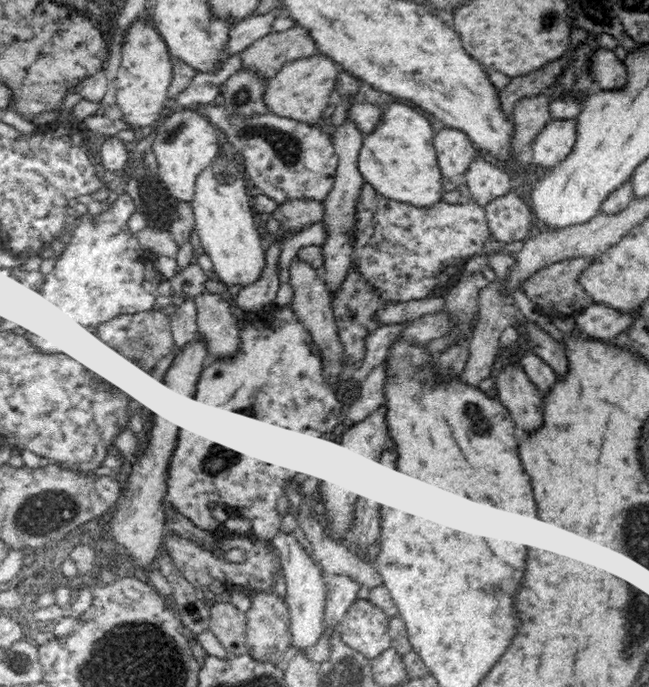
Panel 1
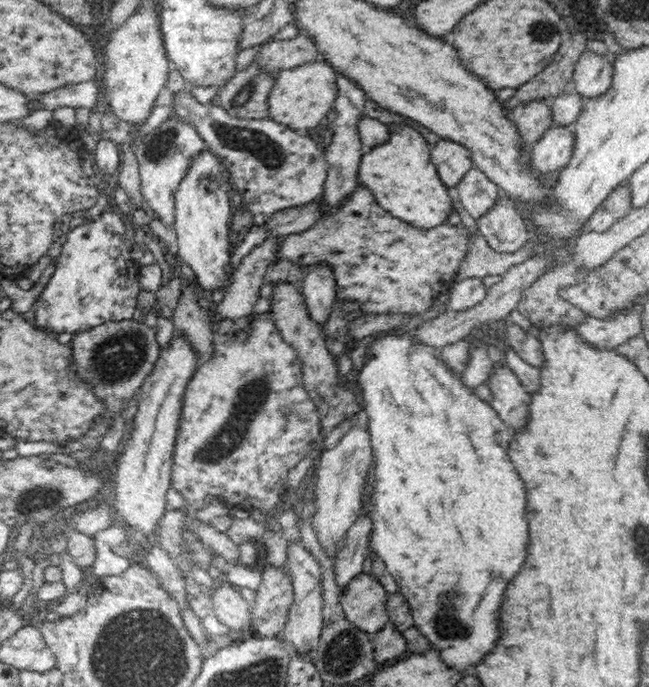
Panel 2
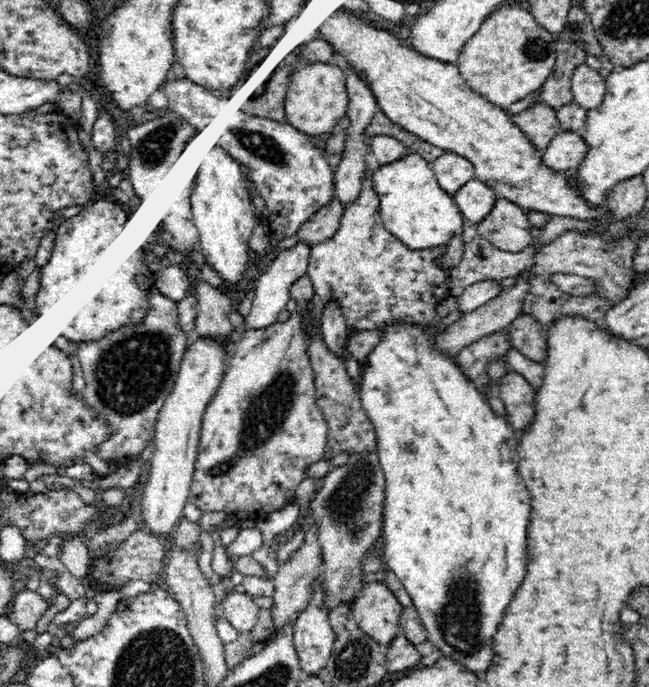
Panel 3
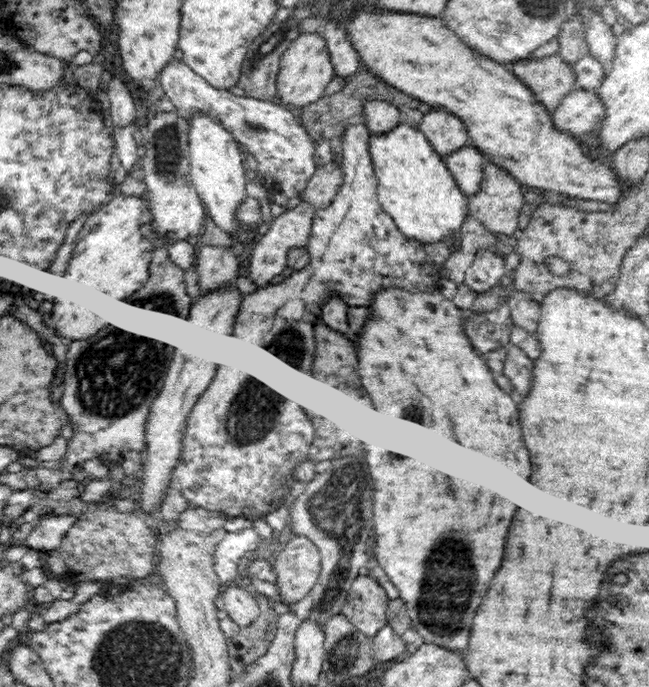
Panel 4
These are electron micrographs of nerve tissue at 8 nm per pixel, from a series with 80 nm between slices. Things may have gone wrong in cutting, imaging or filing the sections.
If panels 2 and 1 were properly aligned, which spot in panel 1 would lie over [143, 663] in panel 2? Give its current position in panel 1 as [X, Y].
[136, 677]

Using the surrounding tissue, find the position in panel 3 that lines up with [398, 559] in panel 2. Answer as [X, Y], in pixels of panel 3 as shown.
[411, 577]

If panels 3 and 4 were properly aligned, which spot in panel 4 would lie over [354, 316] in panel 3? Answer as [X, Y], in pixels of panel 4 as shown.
[357, 293]

